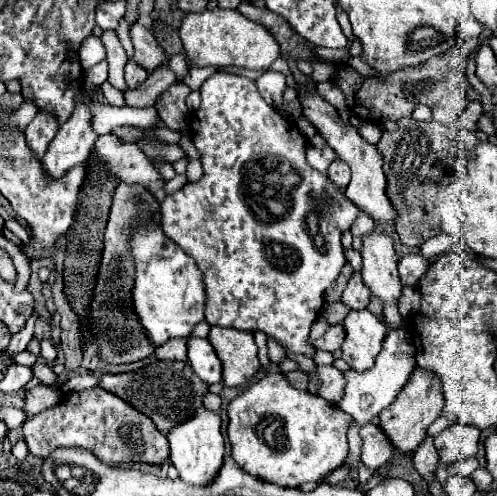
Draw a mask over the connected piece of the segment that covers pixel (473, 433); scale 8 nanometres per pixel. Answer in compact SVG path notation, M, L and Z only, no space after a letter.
M454 424L442 430L438 436L434 436L434 446L440 456L438 466L450 466L458 460L476 456L478 440L480 440L480 430L466 424Z

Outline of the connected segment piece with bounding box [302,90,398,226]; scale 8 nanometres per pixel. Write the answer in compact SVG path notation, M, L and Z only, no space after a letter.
M312 90L304 100L302 100L302 108L304 108L304 116L318 128L318 132L326 138L326 142L334 148L334 152L338 154L338 158L342 158L344 162L348 162L350 170L352 170L352 180L346 188L348 198L360 206L362 212L366 212L376 224L380 226L396 226L396 208L394 204L388 200L386 196L386 176L382 172L382 156L378 154L376 146L368 144L354 126L344 124L338 116L338 110L334 106L330 106L326 100L322 100L318 96L316 90Z

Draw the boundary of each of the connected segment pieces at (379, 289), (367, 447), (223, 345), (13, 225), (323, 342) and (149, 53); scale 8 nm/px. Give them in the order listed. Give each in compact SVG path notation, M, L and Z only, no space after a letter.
M372 232L370 236L364 236L364 246L362 246L362 280L376 296L382 306L384 306L384 320L392 326L398 328L402 322L402 316L398 312L398 302L402 296L402 282L396 270L396 254L390 236Z
M366 424L360 430L360 436L364 440L362 462L368 470L372 470L372 472L378 470L396 454L394 444L386 438L386 434L382 432L382 428L378 424Z
M210 326L208 340L222 362L224 386L242 386L260 370L260 362L256 356L258 348L250 332Z
M14 219L8 220L5 222L5 227L18 236L23 243L26 243L28 240L30 240L28 232L18 221Z
M342 324L330 326L328 332L314 342L314 348L322 348L322 350L328 350L328 352L334 352L334 350L338 350L342 346L344 336L346 336L346 332L344 332Z
M134 22L130 26L130 40L134 44L134 62L138 66L142 66L144 70L152 72L156 70L164 60L166 60L166 54L164 50L160 48L158 40L152 36L152 32L142 26L140 22Z

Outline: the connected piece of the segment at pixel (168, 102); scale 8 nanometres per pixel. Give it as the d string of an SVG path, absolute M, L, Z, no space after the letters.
M172 84L168 90L162 92L162 96L156 99L154 104L158 115L163 119L164 124L174 131L186 130L190 110L186 106L186 96L192 90L186 84Z

